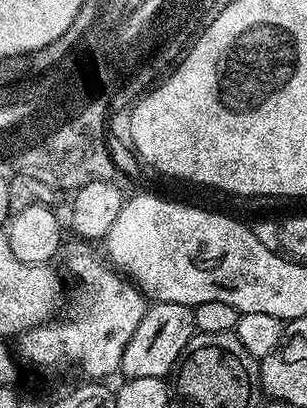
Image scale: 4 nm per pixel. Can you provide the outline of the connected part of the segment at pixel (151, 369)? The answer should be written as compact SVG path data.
M154 303L147 306L132 341L124 349L121 374L126 379L136 377L160 377L166 379L178 365L178 359L184 353L188 341L196 334L194 326L194 308L179 303Z

